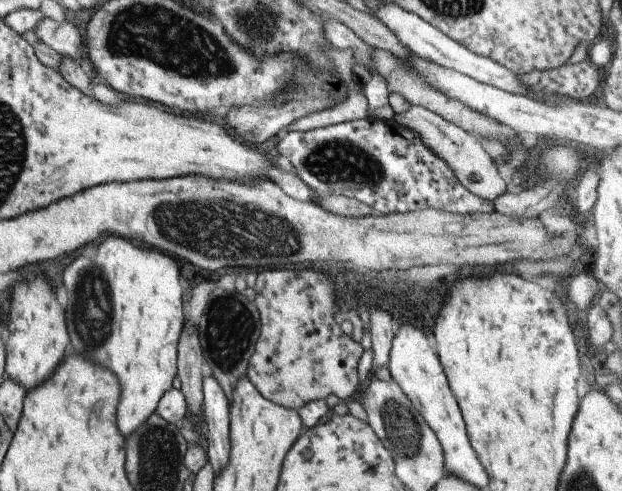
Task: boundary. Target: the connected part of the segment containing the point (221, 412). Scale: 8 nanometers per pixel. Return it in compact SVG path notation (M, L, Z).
M211 373L202 379L204 393L205 435L208 445L206 453L212 463L214 475L227 465L230 456L230 399L224 387Z

